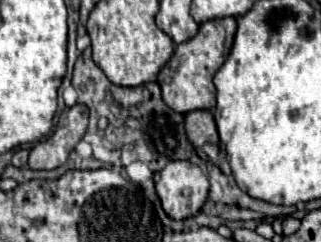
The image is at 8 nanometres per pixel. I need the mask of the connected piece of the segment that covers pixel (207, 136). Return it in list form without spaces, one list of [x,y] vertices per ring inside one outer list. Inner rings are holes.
[[[210,111],[186,113],[186,135],[190,137],[190,143],[194,145],[198,155],[202,159],[206,159],[206,155],[202,151],[202,145],[206,145],[206,143],[218,145],[218,133],[216,133],[212,113]]]

